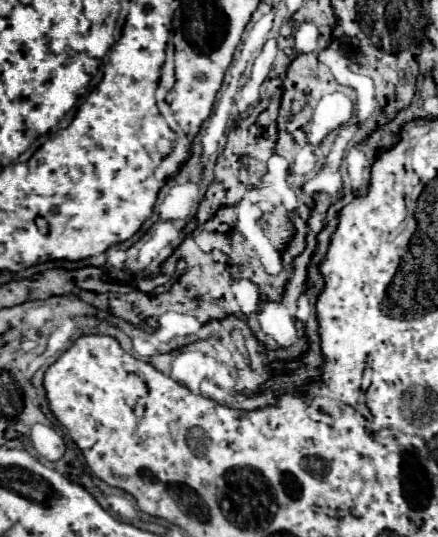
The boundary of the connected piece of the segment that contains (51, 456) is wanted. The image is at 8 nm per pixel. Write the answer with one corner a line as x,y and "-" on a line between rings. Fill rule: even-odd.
34,425
32,433
30,433
32,445
38,451
38,455
46,461
58,461
64,455
64,439
50,427
46,425

